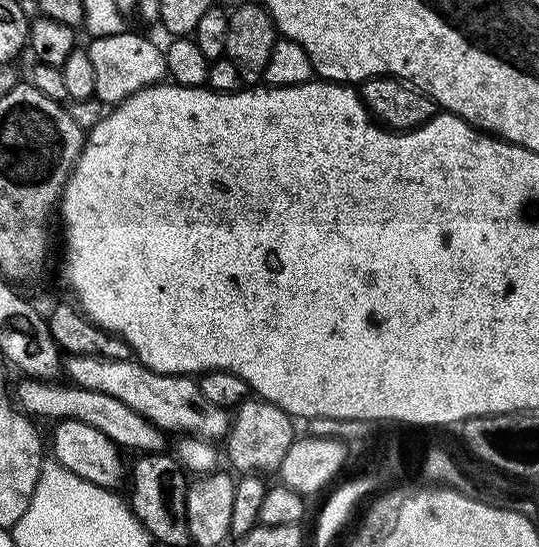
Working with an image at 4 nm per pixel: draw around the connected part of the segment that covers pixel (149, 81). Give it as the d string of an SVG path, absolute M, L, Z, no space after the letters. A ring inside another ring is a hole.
M124 31L121 34L96 36L89 42L86 50L96 73L95 96L105 105L123 102L141 88L150 87L166 78L164 50L147 37Z

